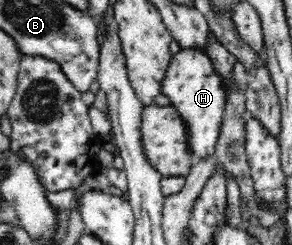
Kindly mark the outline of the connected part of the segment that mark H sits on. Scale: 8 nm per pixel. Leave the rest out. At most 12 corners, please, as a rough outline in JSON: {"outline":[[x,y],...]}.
{"outline":[[181,48],[162,93],[188,124],[194,156],[210,155],[228,94],[207,51]]}

